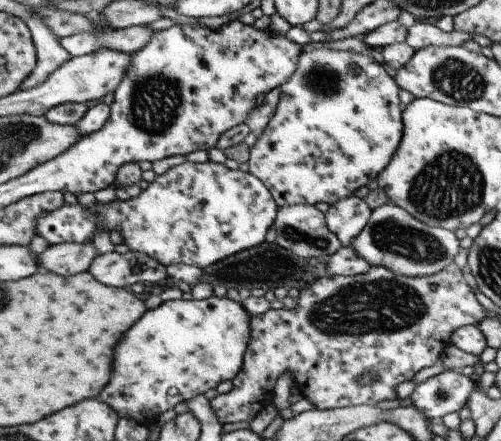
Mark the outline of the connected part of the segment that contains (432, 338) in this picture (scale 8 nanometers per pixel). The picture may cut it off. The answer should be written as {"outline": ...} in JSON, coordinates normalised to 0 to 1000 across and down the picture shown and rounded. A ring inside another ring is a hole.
{"outline":[[[906,596],[894,599],[886,612],[878,612],[874,621],[862,626],[844,628],[808,628],[794,626],[778,612],[760,603],[749,603],[735,608],[727,621],[699,624],[699,626],[667,626],[635,630],[623,649],[615,653],[603,653],[597,662],[597,671],[589,676],[591,694],[587,698],[565,696],[561,701],[539,701],[531,712],[503,719],[503,764],[499,766],[497,789],[489,803],[483,839],[475,846],[475,853],[463,864],[465,880],[453,891],[439,893],[419,909],[419,921],[427,925],[439,961],[455,961],[455,957],[499,957],[505,955],[515,939],[527,930],[533,918],[545,918],[547,902],[547,875],[551,875],[551,862],[569,844],[577,844],[585,862],[599,866],[599,871],[619,871],[619,907],[623,907],[633,925],[643,930],[675,930],[675,923],[707,923],[719,918],[756,921],[756,918],[782,918],[790,909],[790,875],[798,866],[810,866],[820,862],[822,853],[842,839],[842,834],[862,830],[870,821],[876,807],[878,794],[886,794],[886,785],[894,780],[898,771],[898,757],[926,737],[946,737],[950,730],[958,730],[962,721],[968,721],[968,703],[962,692],[950,683],[946,664],[940,653],[934,651],[930,637],[922,626],[922,615],[910,605]],[[731,844],[747,844],[747,866],[739,866],[735,875],[723,875],[715,871],[715,857]]]}

